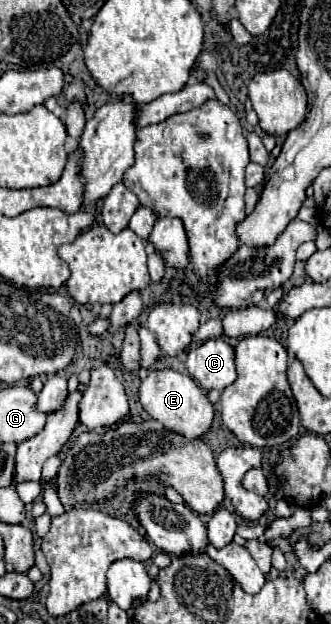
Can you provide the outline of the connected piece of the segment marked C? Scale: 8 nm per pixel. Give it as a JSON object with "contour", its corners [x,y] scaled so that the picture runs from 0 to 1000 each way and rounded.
{"contour":[[[631,543],[565,569],[559,588],[613,623],[674,627],[716,607],[710,559],[674,543]]]}

